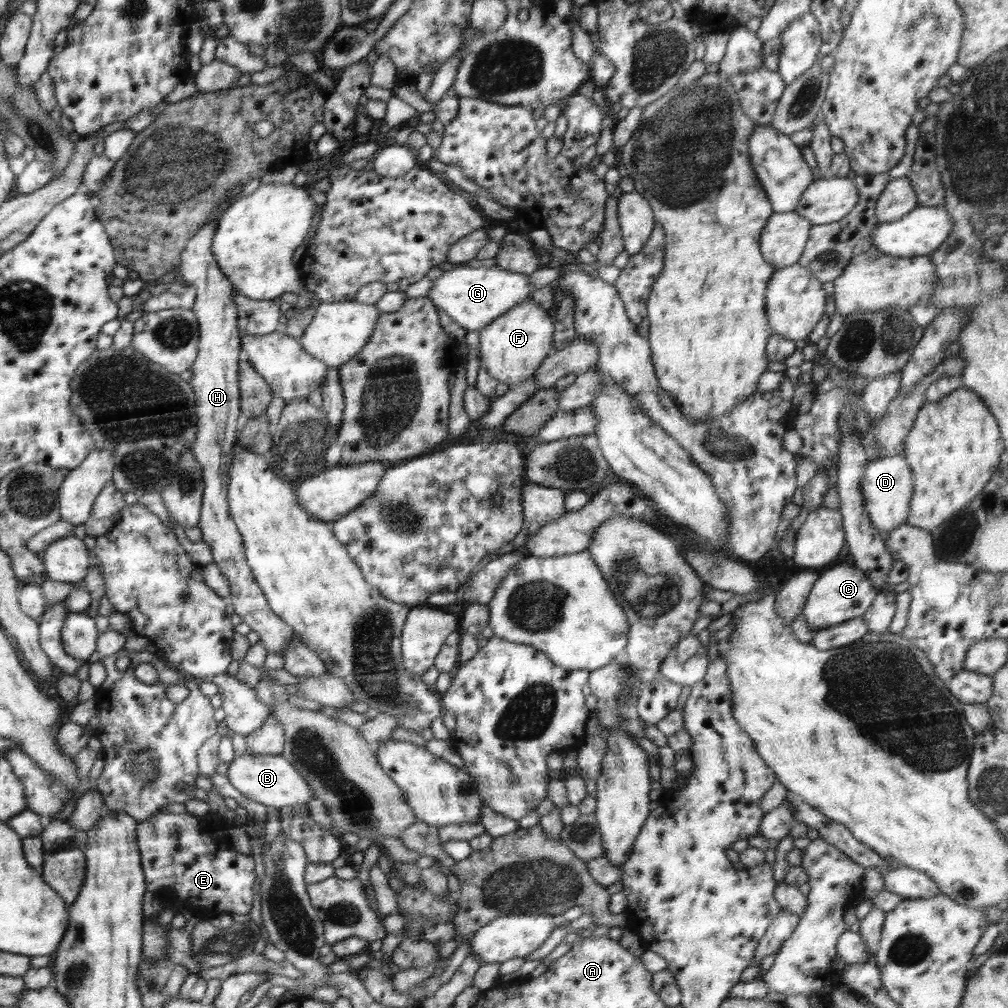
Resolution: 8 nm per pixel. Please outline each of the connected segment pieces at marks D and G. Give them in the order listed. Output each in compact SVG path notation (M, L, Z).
M903 455L870 459L861 480L862 497L866 498L866 513L870 523L879 531L894 531L906 524L910 516L910 500L914 494L914 477Z
M466 265L445 271L435 279L427 298L460 326L468 331L479 331L498 316L502 316L502 313L509 308L532 299L532 292L535 290L526 274L508 272L496 265L490 268L486 266L474 268Z

